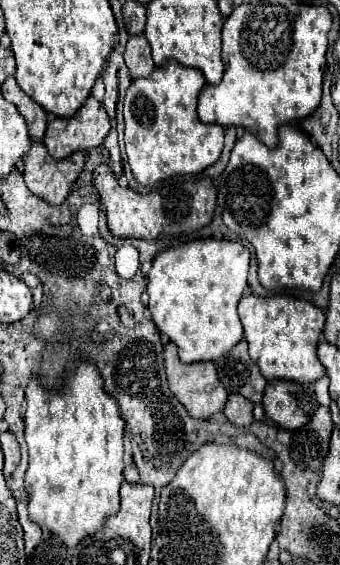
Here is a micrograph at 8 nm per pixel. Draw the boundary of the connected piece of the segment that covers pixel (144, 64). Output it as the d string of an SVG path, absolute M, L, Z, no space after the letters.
M144 34L130 36L126 50L124 50L124 60L126 60L126 66L128 66L132 78L144 78L154 70L156 64L152 60L150 44Z

